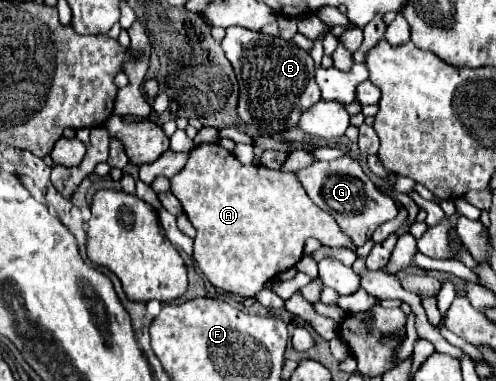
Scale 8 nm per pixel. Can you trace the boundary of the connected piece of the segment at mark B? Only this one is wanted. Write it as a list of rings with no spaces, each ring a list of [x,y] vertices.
[[[232,26],[226,28],[222,50],[240,84],[236,112],[242,122],[254,126],[260,134],[278,136],[298,126],[302,112],[322,100],[320,88],[314,82],[314,60],[292,40]]]

